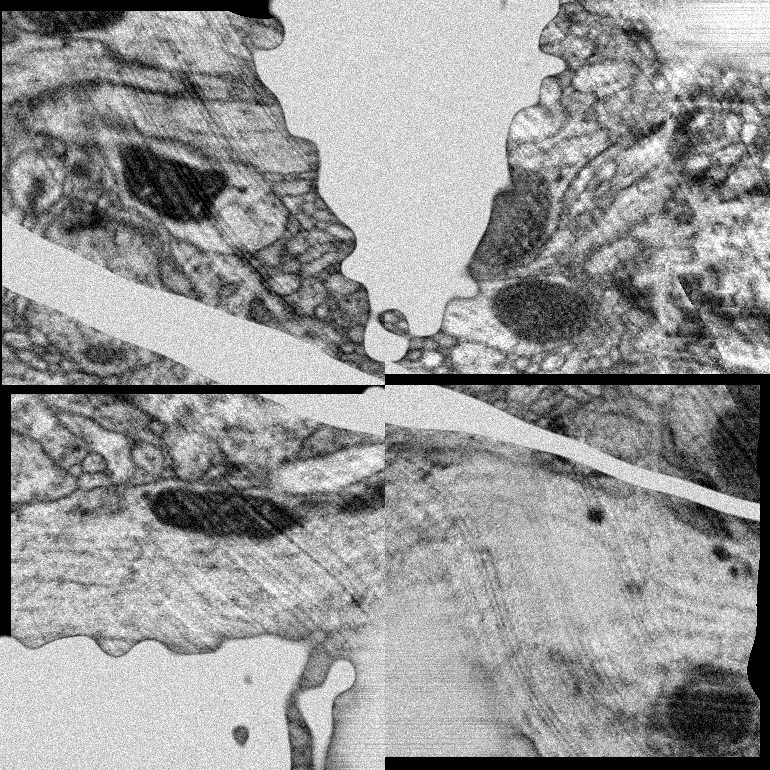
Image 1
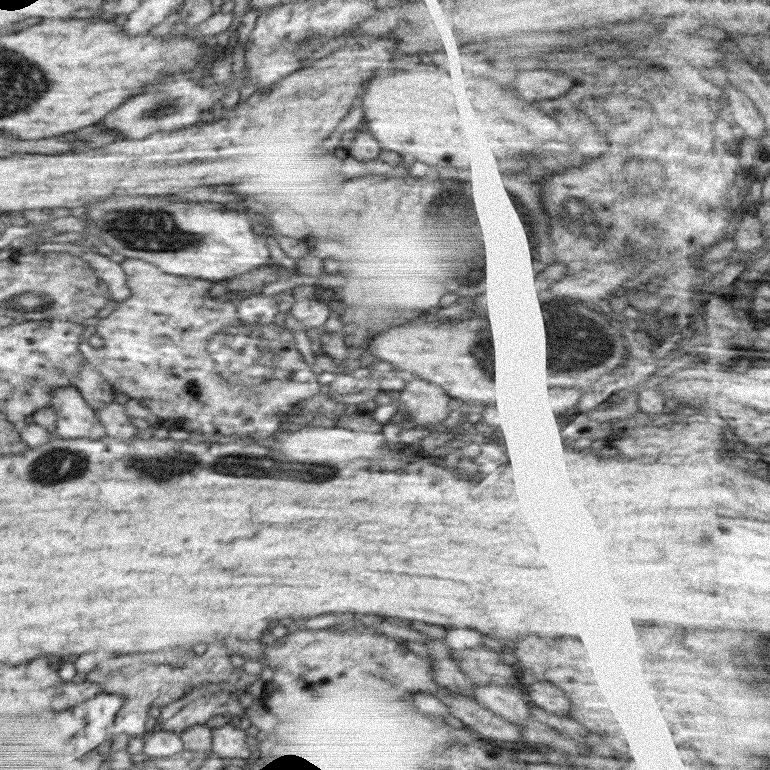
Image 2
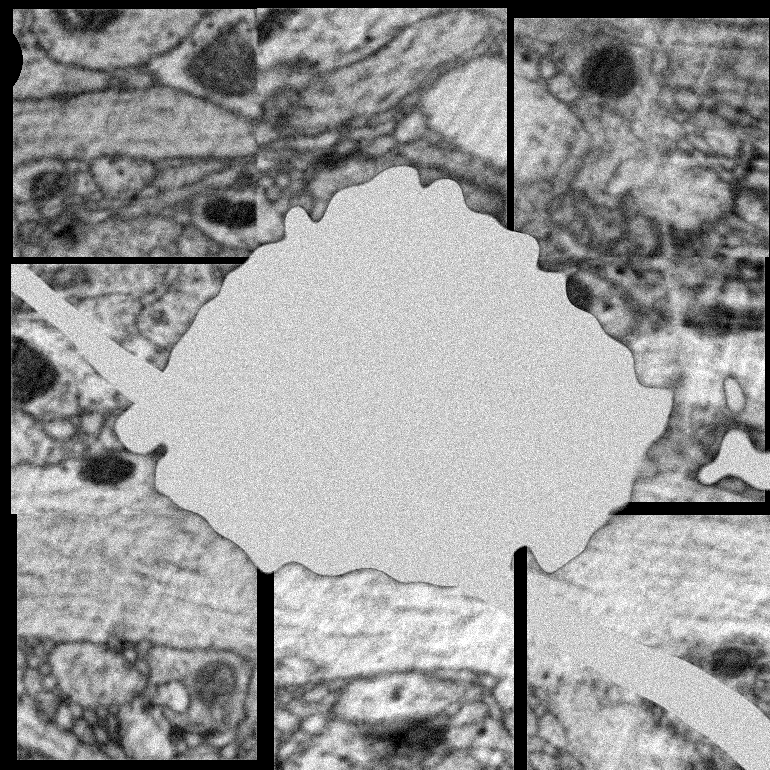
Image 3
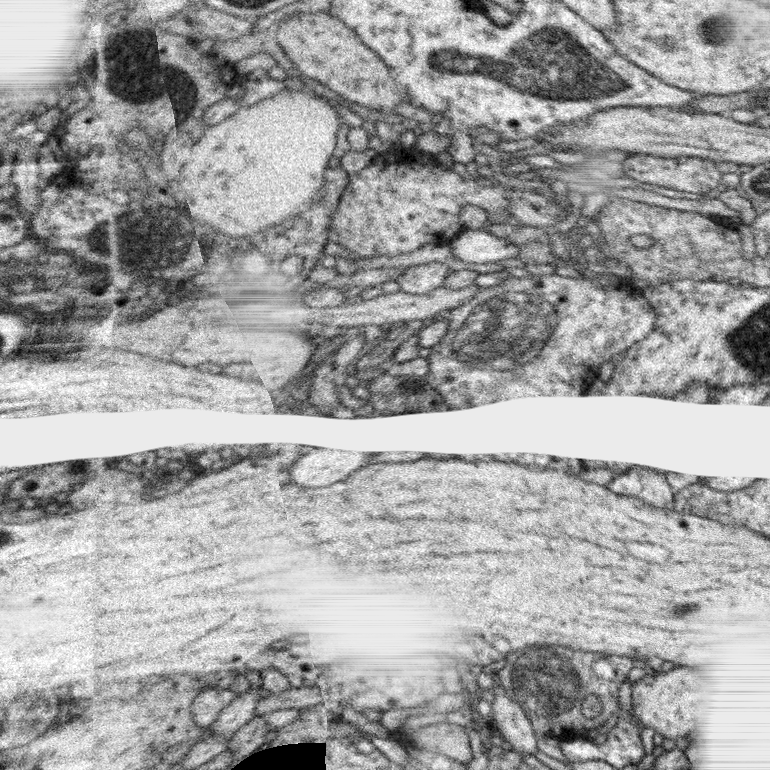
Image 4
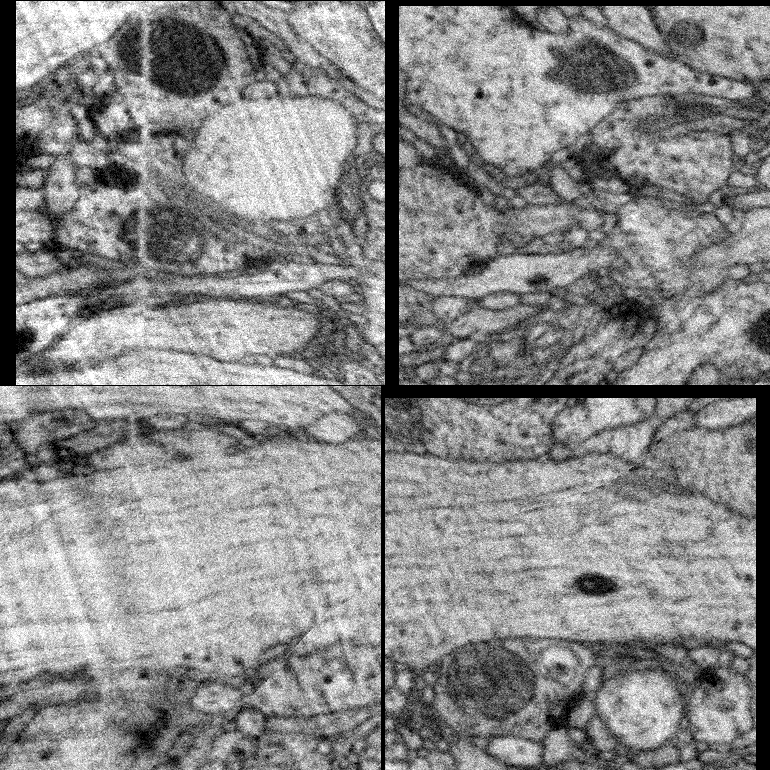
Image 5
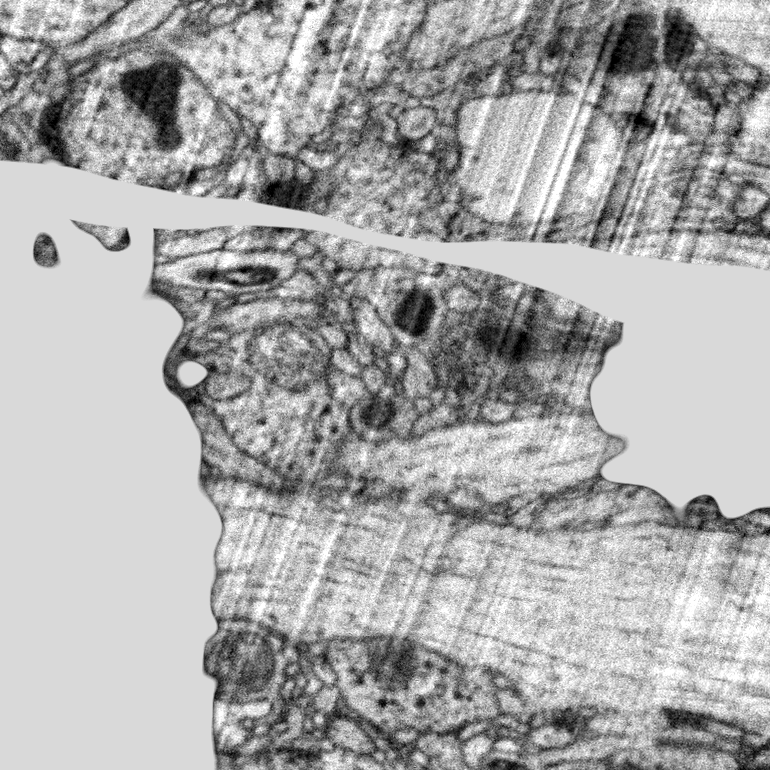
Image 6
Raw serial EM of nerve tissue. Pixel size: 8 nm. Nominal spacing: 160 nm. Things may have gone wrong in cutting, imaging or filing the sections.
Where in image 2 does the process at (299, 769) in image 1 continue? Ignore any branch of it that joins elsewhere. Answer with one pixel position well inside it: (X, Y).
(200, 711)

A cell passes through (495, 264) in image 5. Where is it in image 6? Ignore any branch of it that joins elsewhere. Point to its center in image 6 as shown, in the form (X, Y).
(235, 273)

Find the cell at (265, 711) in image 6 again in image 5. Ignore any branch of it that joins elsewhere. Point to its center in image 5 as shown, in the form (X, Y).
(510, 751)

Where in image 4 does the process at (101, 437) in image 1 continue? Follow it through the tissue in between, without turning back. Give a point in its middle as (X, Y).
(651, 488)

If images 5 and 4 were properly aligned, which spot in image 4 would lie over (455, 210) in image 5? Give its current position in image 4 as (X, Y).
(424, 192)

